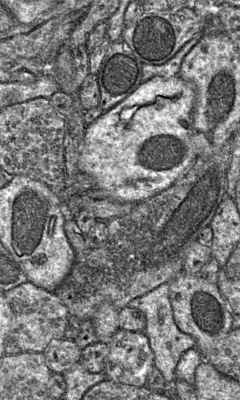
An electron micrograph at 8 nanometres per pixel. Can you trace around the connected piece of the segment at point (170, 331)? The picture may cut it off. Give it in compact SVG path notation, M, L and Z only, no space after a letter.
M163 283L155 289L132 299L127 306L137 308L144 313L146 326L143 332L147 336L154 354L154 366L158 368L168 384L173 384L176 379L175 369L180 357L185 351L196 348L196 342L192 336L180 331L174 321L169 297L169 283Z

